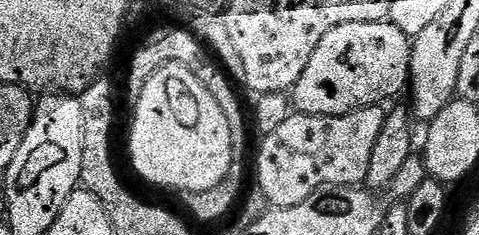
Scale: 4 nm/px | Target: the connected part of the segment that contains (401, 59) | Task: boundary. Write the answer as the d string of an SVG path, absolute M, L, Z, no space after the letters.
M358 21L350 25L338 25L338 29L330 29L330 33L318 41L318 49L314 49L302 77L298 77L298 85L291 89L290 102L302 115L345 115L363 107L387 104L387 99L394 98L403 87L405 90L409 86L411 56L412 39L390 21Z

